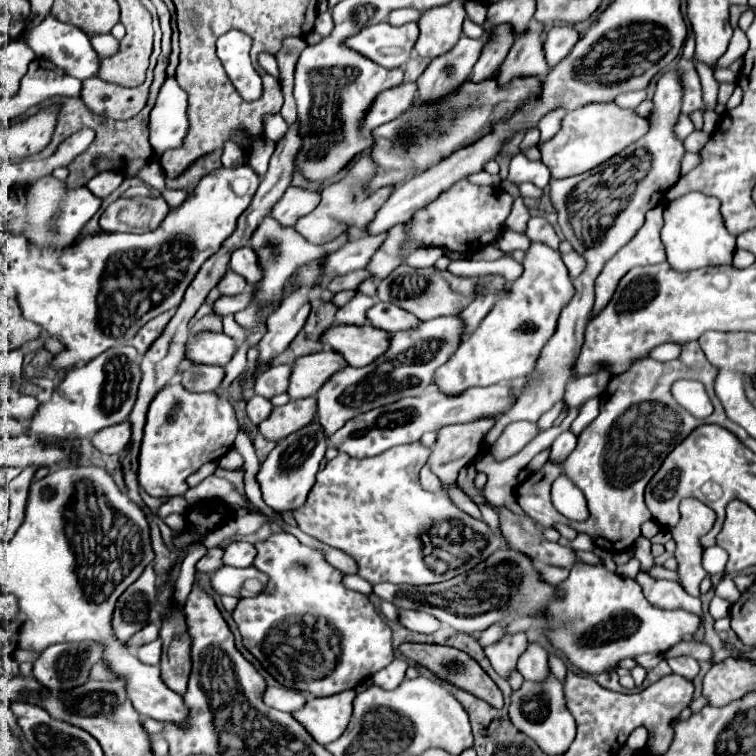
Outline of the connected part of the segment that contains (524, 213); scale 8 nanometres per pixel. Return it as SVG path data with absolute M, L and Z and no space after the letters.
M517 198L517 202L513 202L513 210L511 210L505 226L507 226L509 230L513 230L513 232L521 232L521 234L523 234L525 228L527 228L527 220L529 220L529 218L531 218L531 214L529 214L529 210L525 208L523 198Z

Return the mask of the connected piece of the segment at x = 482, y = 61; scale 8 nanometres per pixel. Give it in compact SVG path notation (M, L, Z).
M507 24L495 26L495 30L489 34L485 46L483 46L483 54L477 60L473 74L471 74L471 82L483 82L487 78L493 78L497 74L497 70L501 68L501 62L505 60L511 44L513 44L513 30Z

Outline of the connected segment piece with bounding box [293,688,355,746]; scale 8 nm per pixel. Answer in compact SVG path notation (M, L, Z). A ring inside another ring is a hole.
M353 688L325 698L311 696L299 712L293 712L293 716L299 720L299 724L303 724L303 728L307 728L307 732L311 732L319 744L325 746L345 732L353 710L353 698Z

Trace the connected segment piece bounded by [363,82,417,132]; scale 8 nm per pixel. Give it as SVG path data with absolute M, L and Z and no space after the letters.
M403 82L391 90L385 90L381 96L377 96L363 120L363 132L371 132L377 126L391 122L403 112L407 112L407 108L411 108L415 100L415 92L417 92L417 84Z

